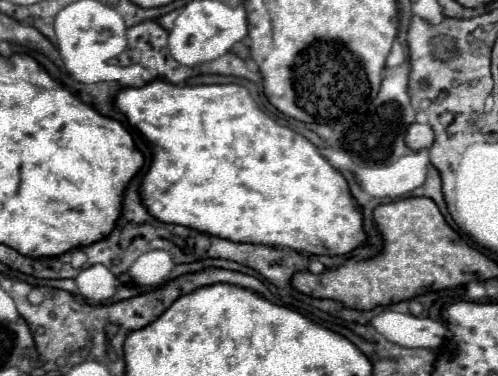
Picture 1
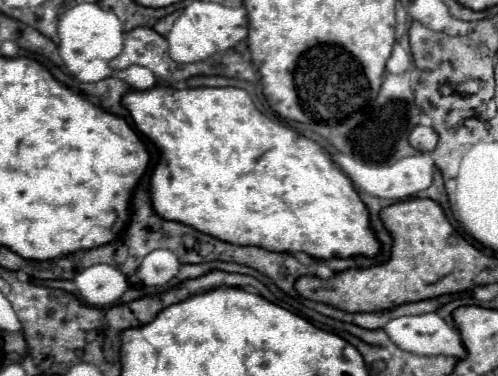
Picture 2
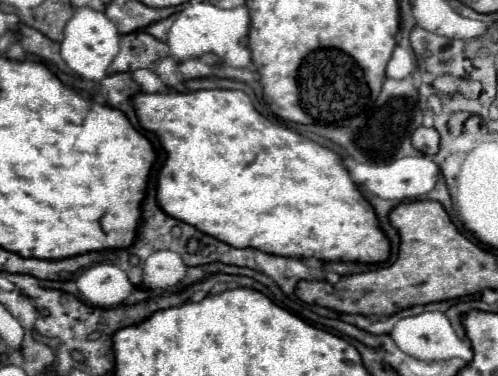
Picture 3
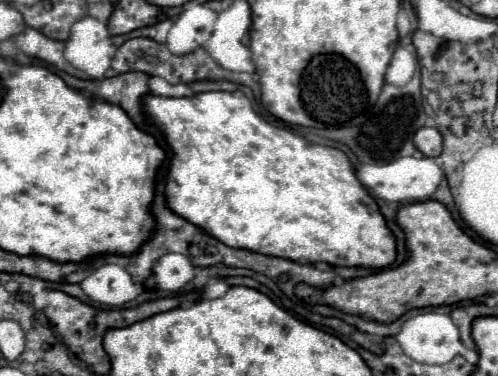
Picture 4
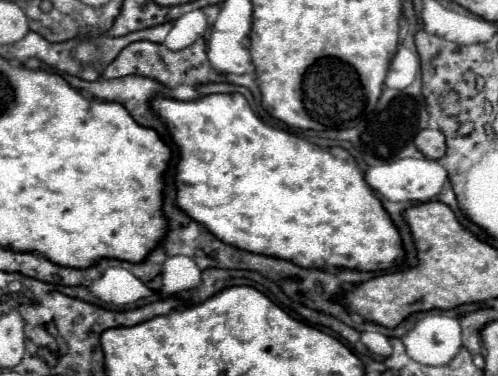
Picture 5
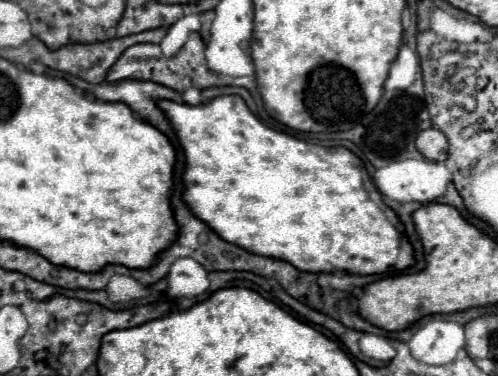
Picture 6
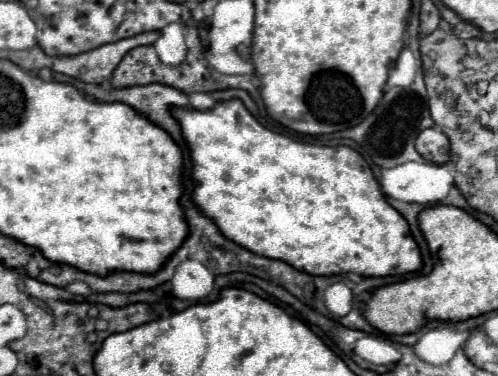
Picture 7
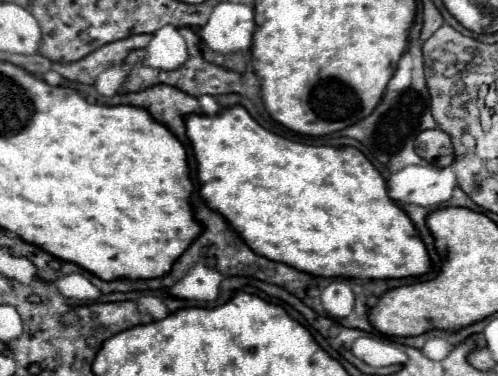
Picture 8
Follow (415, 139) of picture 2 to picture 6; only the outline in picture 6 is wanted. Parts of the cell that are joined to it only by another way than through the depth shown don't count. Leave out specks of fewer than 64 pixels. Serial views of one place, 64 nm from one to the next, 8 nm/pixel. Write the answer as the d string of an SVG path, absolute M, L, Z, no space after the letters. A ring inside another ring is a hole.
M436 128L422 130L416 138L416 148L422 152L424 158L434 160L434 162L444 162L448 156L448 140Z

